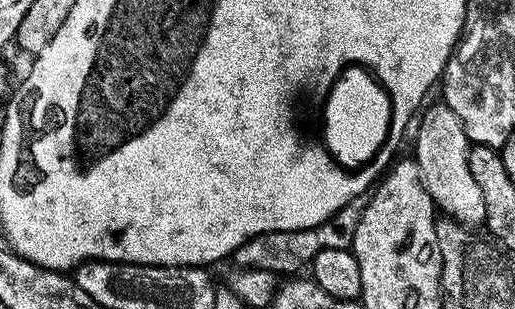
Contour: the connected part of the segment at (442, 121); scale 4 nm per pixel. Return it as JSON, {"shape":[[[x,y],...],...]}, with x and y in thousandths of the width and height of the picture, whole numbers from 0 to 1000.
{"shape":[[[852,330],[847,350],[835,350],[819,366],[812,392],[814,443],[806,453],[802,492],[825,589],[825,615],[833,615],[847,676],[862,702],[885,712],[905,738],[928,741],[946,722],[942,644],[911,544],[917,469],[903,434],[903,408],[895,408],[895,382],[872,356],[868,333]]]}

